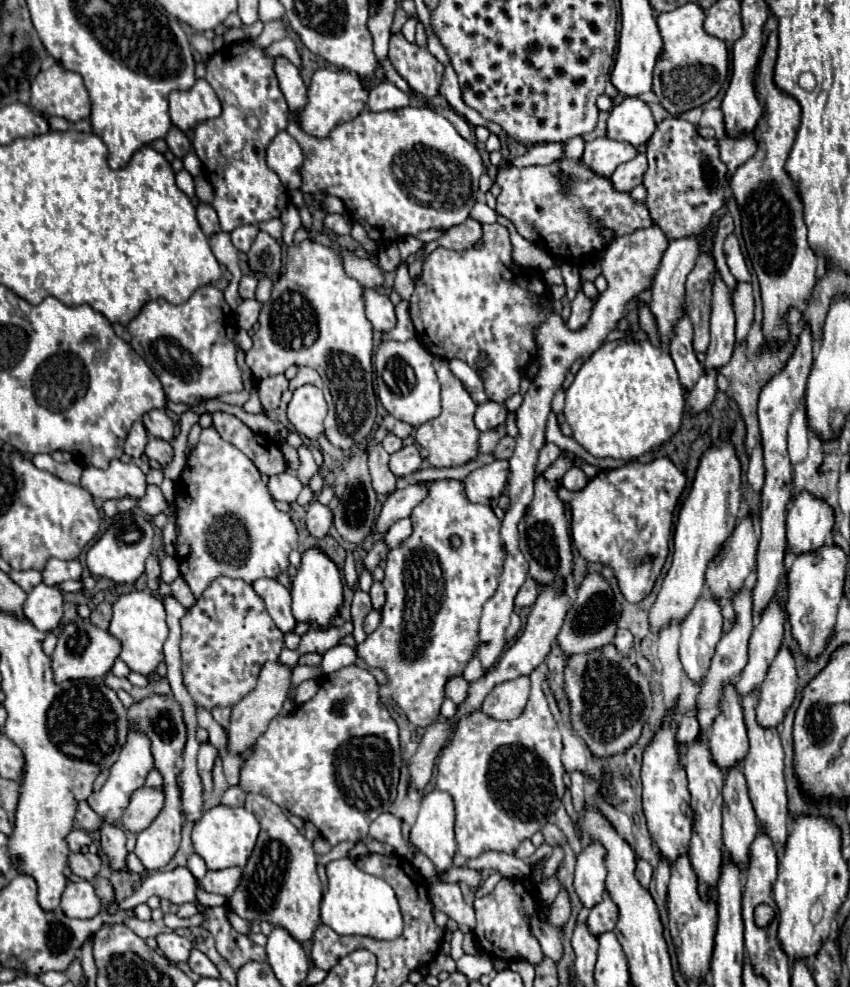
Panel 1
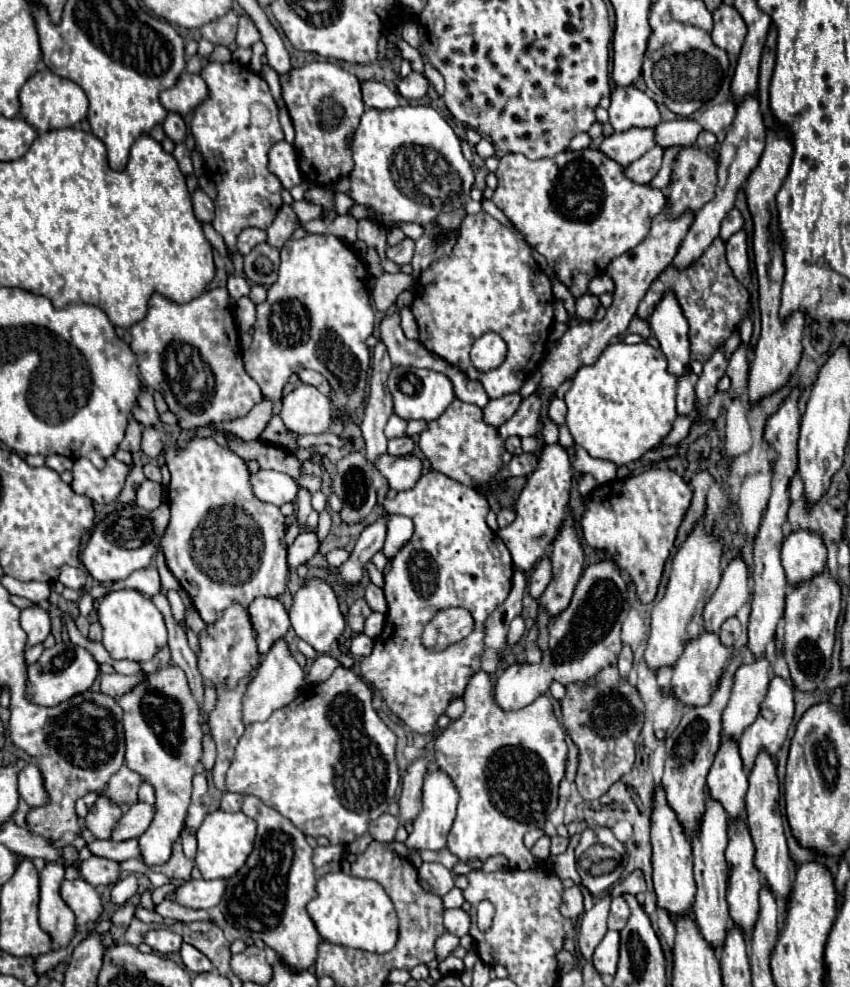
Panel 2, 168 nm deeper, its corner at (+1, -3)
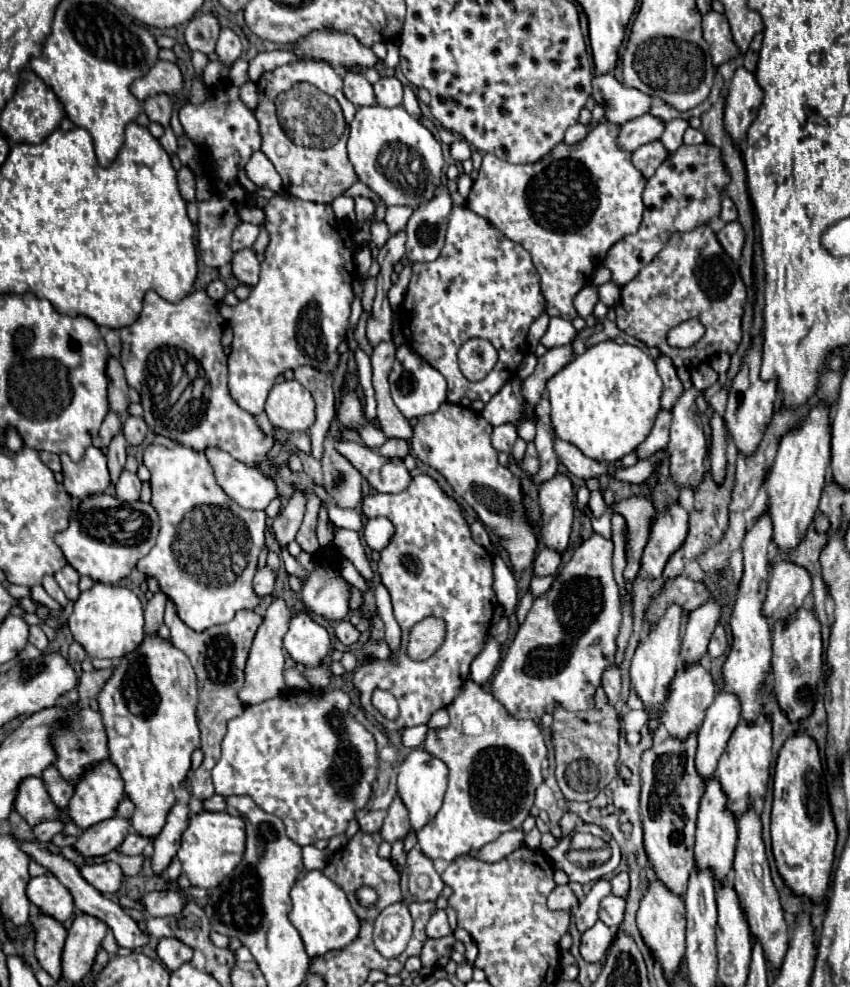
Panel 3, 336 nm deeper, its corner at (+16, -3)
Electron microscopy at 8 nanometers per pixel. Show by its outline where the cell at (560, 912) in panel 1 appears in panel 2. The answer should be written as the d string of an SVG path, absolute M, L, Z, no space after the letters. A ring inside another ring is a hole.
M577 885L563 891L561 913L569 919L577 919L583 913L583 895L581 895L581 889Z

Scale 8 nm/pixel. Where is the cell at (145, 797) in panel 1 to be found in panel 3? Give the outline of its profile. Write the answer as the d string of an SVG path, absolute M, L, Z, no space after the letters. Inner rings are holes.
M110 817L104 819L96 825L92 825L88 831L84 831L74 847L84 855L84 857L96 857L96 855L106 855L114 851L122 841L124 835L128 835L130 821L124 817Z

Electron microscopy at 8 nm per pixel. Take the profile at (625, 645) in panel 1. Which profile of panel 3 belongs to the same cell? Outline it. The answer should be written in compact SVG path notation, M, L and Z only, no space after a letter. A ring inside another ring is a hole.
M618 665L606 667L606 671L602 675L602 687L608 695L608 701L614 705L618 699L618 693L620 693L620 669L618 669Z

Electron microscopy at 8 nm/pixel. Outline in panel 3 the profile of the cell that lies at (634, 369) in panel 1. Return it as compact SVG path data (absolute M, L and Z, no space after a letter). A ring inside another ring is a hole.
M604 341L562 367L548 381L546 391L550 395L550 419L556 435L576 445L590 459L616 463L650 435L660 411L662 379L656 373L654 359L640 347Z

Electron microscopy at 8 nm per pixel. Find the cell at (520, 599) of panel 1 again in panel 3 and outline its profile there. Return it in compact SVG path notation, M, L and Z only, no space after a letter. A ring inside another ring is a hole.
M548 547L540 549L536 553L534 565L532 565L532 575L534 577L546 577L546 575L556 575L558 573L558 565L560 565L560 555Z

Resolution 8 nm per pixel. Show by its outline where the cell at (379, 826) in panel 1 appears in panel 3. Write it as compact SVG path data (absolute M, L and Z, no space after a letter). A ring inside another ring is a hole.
M364 811L358 815L358 825L360 825L360 831L372 835L372 833L378 833L380 827L382 827L382 821L384 821L384 815L386 811Z

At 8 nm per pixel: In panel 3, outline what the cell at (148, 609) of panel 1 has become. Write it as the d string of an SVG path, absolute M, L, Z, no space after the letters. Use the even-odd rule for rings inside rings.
M96 583L92 589L80 593L68 619L68 627L84 651L98 659L120 659L144 641L144 615L140 599L130 589L118 585Z

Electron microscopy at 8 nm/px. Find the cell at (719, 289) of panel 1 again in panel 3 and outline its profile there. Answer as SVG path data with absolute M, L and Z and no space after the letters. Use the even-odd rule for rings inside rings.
M690 387L682 393L682 397L676 401L674 409L672 409L672 427L670 427L670 443L668 443L668 455L670 455L670 473L672 479L678 485L688 485L688 487L696 487L704 473L704 459L706 459L706 437L702 431L702 423L698 417L698 409L696 409L696 397L700 395L700 391L696 387Z

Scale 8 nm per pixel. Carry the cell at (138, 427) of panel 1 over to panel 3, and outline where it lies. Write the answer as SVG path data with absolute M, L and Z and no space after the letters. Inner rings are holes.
M108 413L106 415L106 419L104 419L104 423L102 423L102 429L100 429L100 435L96 437L96 441L94 441L94 445L98 445L98 447L106 447L108 443L110 443L110 439L114 437L114 435L118 435L122 431L122 421L120 421L120 417L116 415L116 413Z

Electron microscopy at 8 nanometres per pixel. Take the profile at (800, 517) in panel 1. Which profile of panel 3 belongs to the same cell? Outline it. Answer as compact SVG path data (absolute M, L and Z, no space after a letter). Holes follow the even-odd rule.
M790 561L774 563L768 581L768 597L764 601L764 615L770 621L788 617L804 603L810 589L812 579L804 567Z

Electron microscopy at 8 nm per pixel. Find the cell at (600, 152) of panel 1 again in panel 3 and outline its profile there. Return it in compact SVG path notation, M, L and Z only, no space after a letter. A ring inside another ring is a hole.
M650 113L642 115L642 117L636 117L628 123L624 123L620 127L620 133L618 133L618 139L616 143L624 149L624 151L636 151L640 145L644 143L650 143L650 141L656 141L660 139L664 131L664 123L658 119L658 117L652 117Z

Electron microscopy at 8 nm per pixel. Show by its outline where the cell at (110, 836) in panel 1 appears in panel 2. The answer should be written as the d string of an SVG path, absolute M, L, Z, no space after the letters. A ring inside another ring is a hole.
M99 793L95 805L85 817L85 827L97 837L97 839L109 839L111 831L117 823L117 819L123 815L121 807L115 805L105 793Z

